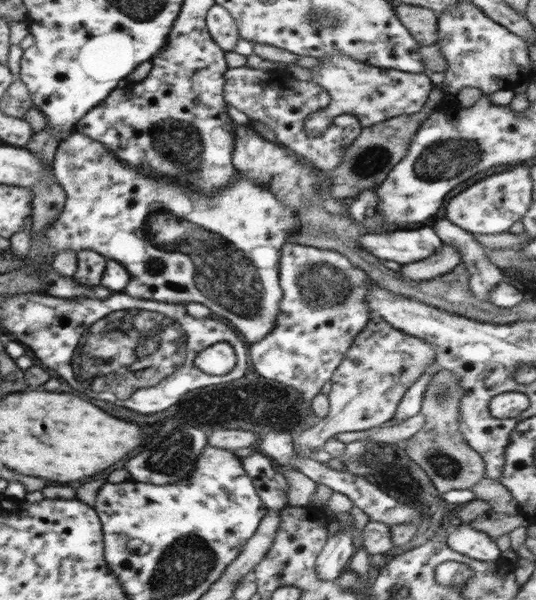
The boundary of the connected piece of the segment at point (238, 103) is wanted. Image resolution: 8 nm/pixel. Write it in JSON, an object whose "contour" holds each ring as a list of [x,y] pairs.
{"contour":[[[247,65],[228,68],[224,75],[224,99],[226,104],[245,112],[252,123],[260,122],[272,130],[282,146],[286,146],[305,158],[322,172],[333,171],[341,165],[346,148],[359,136],[362,124],[351,113],[341,113],[337,124],[321,136],[308,136],[304,129],[307,115],[327,108],[330,94],[320,85],[311,81],[295,79],[287,70],[261,70]]]}

